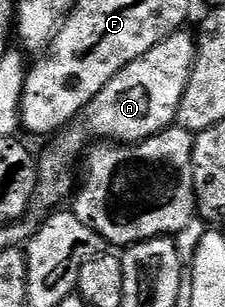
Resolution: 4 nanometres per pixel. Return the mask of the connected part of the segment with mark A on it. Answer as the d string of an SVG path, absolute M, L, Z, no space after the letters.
M185 31L170 32L154 48L147 50L147 54L143 54L139 58L135 58L135 62L123 66L123 70L119 70L119 74L115 74L115 78L111 78L111 82L107 82L107 86L103 86L103 90L99 90L99 94L88 104L83 115L72 121L64 130L56 133L46 143L50 144L46 146L45 153L40 153L37 161L35 200L38 205L41 203L43 207L49 208L45 210L53 210L60 205L57 204L60 200L74 195L73 167L77 164L77 155L81 151L81 155L86 151L87 145L90 143L90 141L88 142L89 136L101 136L97 138L104 138L109 142L125 140L124 142L129 144L136 143L138 140L145 140L148 136L155 135L156 132L162 132L164 128L170 127L176 121L179 102L183 98L183 90L187 90L187 82L191 78L191 70L197 57L197 42L194 33Z

